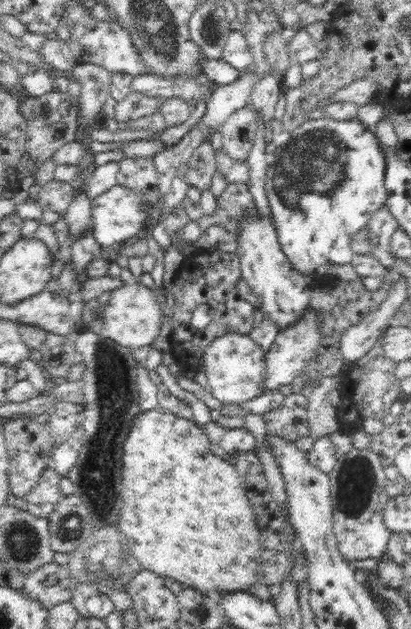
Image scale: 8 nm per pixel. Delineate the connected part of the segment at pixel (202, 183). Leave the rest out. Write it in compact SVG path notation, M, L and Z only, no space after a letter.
M211 142L201 143L189 159L186 170L187 184L201 191L207 190L211 186L211 177L217 168L216 150L213 149Z

